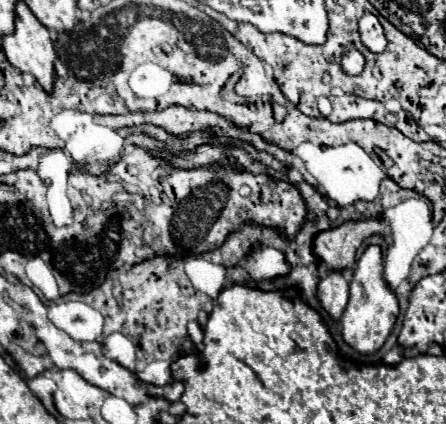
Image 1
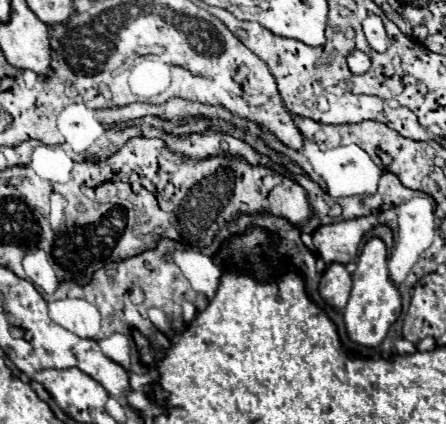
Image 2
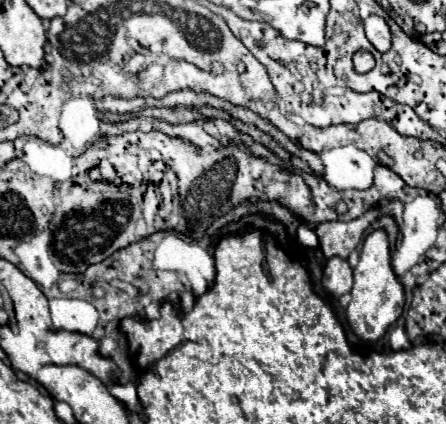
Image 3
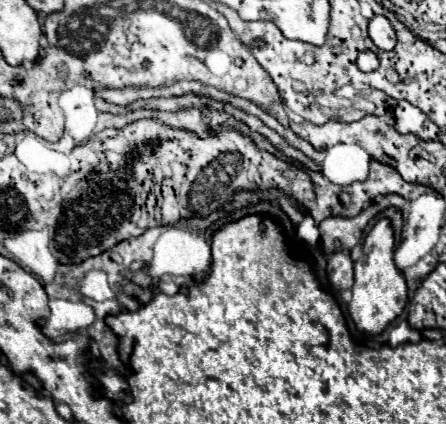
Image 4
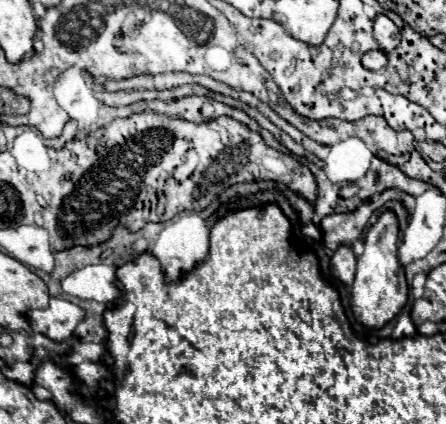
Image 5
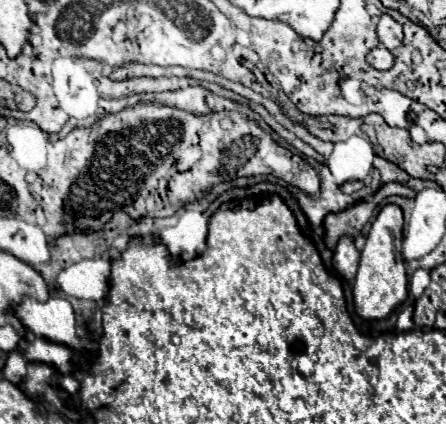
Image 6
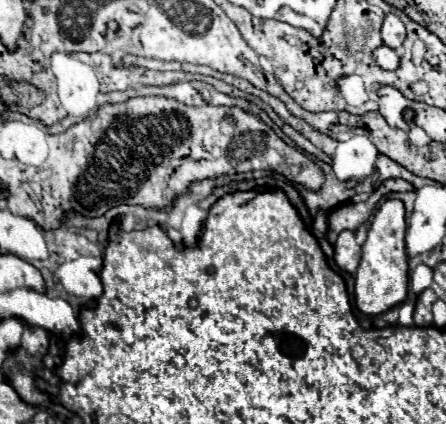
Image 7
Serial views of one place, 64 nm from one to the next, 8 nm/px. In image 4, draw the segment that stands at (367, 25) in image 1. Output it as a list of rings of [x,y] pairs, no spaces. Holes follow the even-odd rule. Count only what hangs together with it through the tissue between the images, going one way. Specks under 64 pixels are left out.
[[[374,16],[368,24],[368,36],[378,50],[392,50],[396,46],[396,34],[386,16]]]

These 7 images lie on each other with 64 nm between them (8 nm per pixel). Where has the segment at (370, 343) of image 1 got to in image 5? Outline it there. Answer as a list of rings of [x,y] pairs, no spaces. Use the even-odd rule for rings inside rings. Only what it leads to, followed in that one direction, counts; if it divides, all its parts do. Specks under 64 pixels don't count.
[[[384,212],[364,238],[364,254],[356,264],[356,280],[352,284],[354,318],[368,328],[382,328],[408,302],[408,282],[398,262],[398,220],[394,212]]]

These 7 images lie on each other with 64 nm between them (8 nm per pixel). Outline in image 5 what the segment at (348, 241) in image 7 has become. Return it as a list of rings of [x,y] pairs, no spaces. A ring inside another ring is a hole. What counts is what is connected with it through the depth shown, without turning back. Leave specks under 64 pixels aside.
[[[340,246],[330,258],[330,266],[332,266],[332,276],[336,280],[340,280],[344,286],[352,284],[356,272],[356,256],[350,246]]]

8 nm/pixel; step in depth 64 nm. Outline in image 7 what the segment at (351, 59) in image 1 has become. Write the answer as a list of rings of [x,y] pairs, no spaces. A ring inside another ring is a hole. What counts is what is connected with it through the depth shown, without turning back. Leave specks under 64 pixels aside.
[[[388,46],[376,48],[376,50],[372,52],[372,58],[374,58],[374,62],[376,62],[380,68],[384,68],[384,70],[398,68],[398,64],[400,64],[398,54],[396,54],[392,48],[388,48]]]

